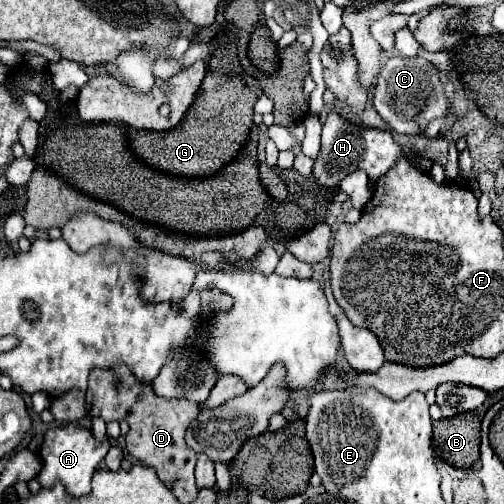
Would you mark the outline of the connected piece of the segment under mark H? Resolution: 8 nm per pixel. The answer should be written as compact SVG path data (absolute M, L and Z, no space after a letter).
M332 110L326 118L324 128L322 128L322 148L320 148L320 154L314 162L312 176L324 188L338 188L338 184L346 178L346 174L350 174L350 172L359 168L368 174L372 182L375 182L396 164L396 160L408 160L414 168L418 168L422 172L430 172L430 168L432 168L432 164L424 158L416 160L416 158L406 156L402 152L402 148L392 140L390 132L360 128L356 124L350 124L350 122L342 120L338 116L338 112Z

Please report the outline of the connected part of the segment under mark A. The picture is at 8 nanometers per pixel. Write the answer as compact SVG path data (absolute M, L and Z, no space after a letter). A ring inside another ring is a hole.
M68 424L62 428L50 428L44 434L44 444L40 448L40 460L42 470L38 474L42 488L52 488L56 482L62 482L66 488L66 494L72 498L84 496L90 492L90 480L100 464L100 460L106 456L110 444L98 444L90 430L78 428L76 424Z

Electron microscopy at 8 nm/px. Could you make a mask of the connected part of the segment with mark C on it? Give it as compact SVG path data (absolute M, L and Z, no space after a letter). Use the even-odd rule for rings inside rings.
M390 58L384 64L374 88L374 108L392 132L420 134L428 122L444 116L448 108L438 68L422 58Z

